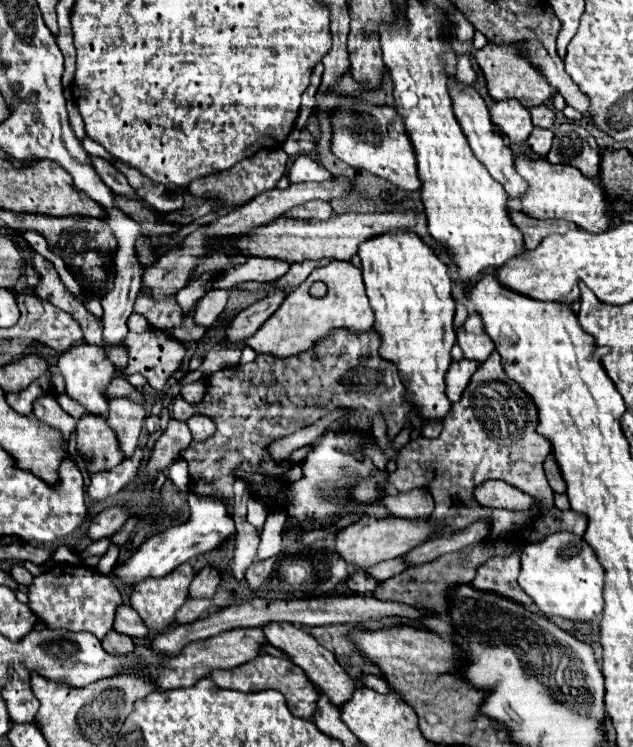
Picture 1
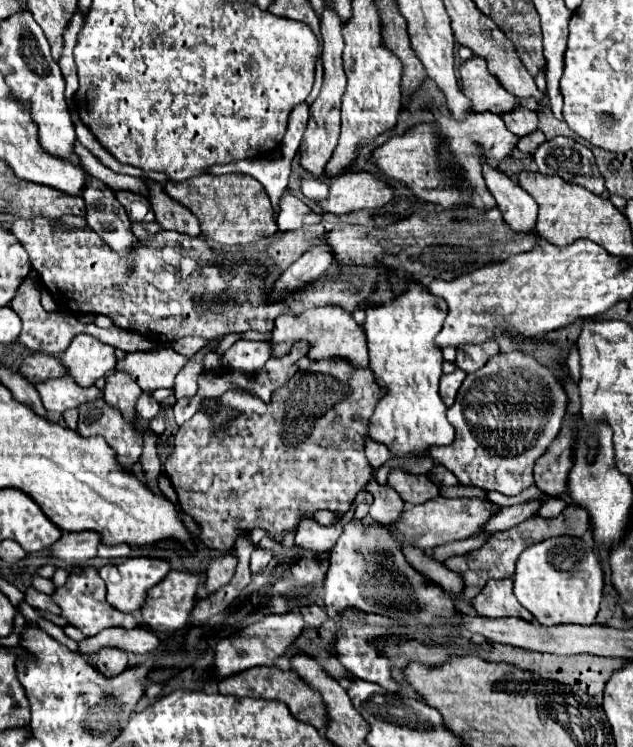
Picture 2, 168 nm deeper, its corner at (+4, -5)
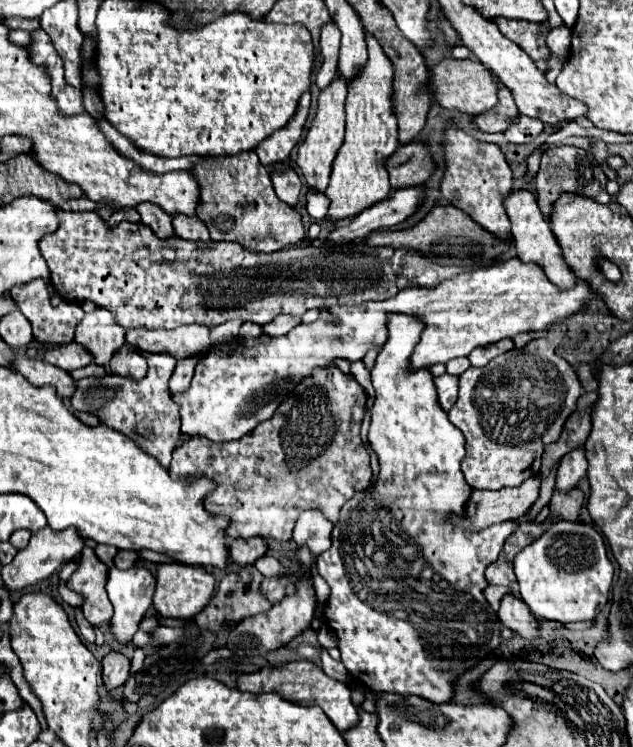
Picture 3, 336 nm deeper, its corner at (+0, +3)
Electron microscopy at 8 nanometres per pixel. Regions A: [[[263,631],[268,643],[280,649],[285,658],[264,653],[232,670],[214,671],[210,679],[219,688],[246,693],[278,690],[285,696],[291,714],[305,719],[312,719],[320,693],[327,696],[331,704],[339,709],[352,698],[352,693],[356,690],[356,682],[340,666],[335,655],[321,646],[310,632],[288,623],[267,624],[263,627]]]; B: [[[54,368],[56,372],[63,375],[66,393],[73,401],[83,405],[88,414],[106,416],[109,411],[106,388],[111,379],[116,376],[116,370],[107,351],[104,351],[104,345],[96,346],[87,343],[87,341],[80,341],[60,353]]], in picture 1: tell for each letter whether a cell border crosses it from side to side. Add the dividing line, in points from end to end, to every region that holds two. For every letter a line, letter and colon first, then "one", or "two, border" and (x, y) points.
A: two, border (285, 657), (302, 669), (319, 693)
B: one

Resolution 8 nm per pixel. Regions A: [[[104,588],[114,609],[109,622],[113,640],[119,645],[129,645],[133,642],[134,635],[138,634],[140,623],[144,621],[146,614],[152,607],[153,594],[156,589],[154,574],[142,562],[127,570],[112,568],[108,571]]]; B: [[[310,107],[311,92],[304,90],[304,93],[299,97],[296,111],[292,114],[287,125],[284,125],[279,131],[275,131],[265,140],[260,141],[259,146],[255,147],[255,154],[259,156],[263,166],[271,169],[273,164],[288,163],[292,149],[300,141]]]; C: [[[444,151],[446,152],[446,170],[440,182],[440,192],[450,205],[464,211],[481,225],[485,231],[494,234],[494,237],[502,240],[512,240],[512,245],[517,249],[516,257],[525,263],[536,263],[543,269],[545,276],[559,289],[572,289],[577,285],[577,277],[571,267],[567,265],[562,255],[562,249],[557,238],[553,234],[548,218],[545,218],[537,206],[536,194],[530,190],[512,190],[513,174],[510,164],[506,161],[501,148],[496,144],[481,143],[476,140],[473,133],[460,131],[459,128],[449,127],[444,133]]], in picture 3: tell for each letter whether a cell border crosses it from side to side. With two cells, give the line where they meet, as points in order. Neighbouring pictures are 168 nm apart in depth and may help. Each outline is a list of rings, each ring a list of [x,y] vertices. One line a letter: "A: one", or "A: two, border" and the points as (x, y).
A: one
B: one
C: two, border (511, 189), (503, 201), (503, 206), (509, 219), (511, 238)

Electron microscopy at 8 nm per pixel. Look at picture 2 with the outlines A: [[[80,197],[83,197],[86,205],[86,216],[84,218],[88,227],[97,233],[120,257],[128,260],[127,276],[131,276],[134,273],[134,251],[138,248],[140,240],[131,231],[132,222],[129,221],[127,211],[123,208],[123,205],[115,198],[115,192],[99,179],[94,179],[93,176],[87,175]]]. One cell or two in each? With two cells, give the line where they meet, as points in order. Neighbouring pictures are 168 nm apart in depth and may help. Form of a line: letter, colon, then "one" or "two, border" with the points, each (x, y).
A: one

